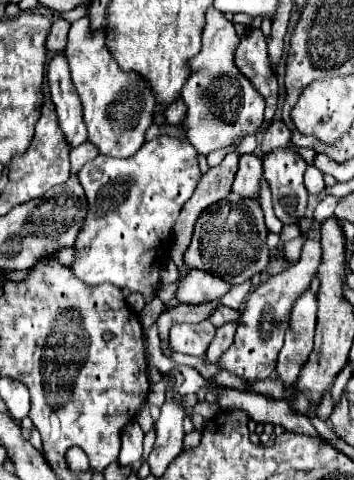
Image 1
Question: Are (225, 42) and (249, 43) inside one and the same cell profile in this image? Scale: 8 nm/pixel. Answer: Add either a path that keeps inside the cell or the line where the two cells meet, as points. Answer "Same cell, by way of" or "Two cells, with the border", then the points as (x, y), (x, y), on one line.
Two cells, with the border (239, 36), (239, 43), (236, 45), (233, 60), (240, 73), (245, 75), (246, 79), (249, 79), (251, 83)

